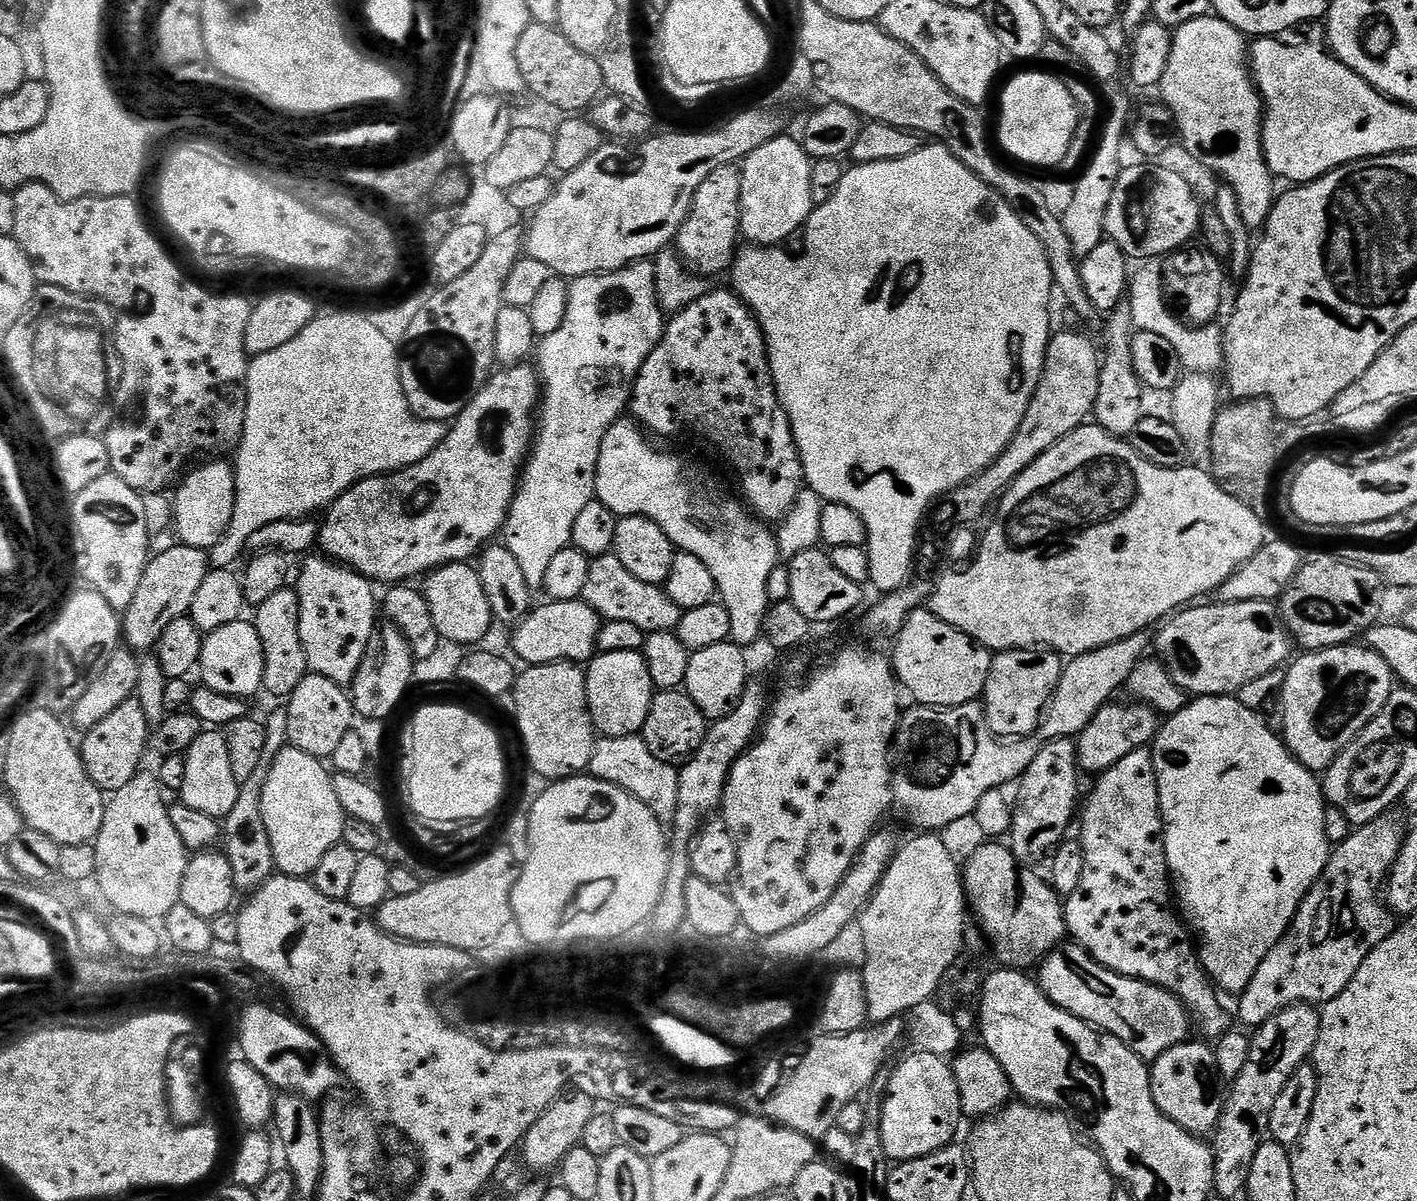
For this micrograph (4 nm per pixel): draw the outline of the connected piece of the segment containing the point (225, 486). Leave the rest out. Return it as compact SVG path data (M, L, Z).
M212 460L196 469L192 474L187 473L177 487L174 502L174 522L177 536L181 543L210 550L229 526L233 516L234 498L236 497L235 469L222 460Z

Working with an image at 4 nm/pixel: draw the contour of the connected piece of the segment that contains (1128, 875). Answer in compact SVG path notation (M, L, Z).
M1151 747L1139 748L1126 754L1122 762L1099 773L1095 780L1096 785L1093 786L1088 801L1087 796L1083 801L1078 816L1078 839L1084 851L1082 882L1078 882L1078 890L1074 890L1074 894L1063 901L1068 936L1076 939L1073 941L1102 967L1117 972L1119 976L1156 984L1177 996L1188 1011L1191 1027L1200 1035L1197 1037L1215 1042L1229 1031L1228 1012L1220 1005L1221 993L1200 965L1189 929L1174 911L1168 863L1164 853L1164 823L1160 817L1160 795Z

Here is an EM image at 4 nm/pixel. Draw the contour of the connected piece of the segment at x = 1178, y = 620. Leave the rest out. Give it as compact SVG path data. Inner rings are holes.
M1271 600L1233 604L1200 602L1175 613L1160 630L1161 632L1157 631L1154 636L1155 655L1170 674L1170 678L1174 678L1176 685L1192 698L1236 696L1242 690L1242 686L1254 682L1254 678L1262 678L1262 674L1283 669L1290 660L1288 651L1294 648L1277 605Z

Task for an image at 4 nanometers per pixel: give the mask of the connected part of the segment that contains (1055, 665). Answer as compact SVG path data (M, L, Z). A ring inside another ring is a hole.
M1015 648L995 653L982 697L984 717L992 735L997 738L1031 737L1039 729L1044 709L1063 673L1061 657L1051 650Z

